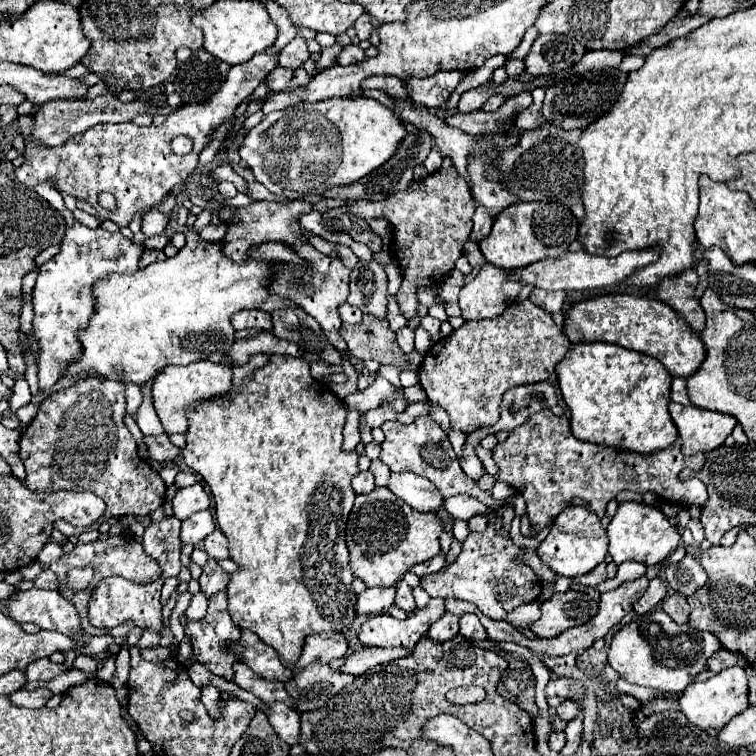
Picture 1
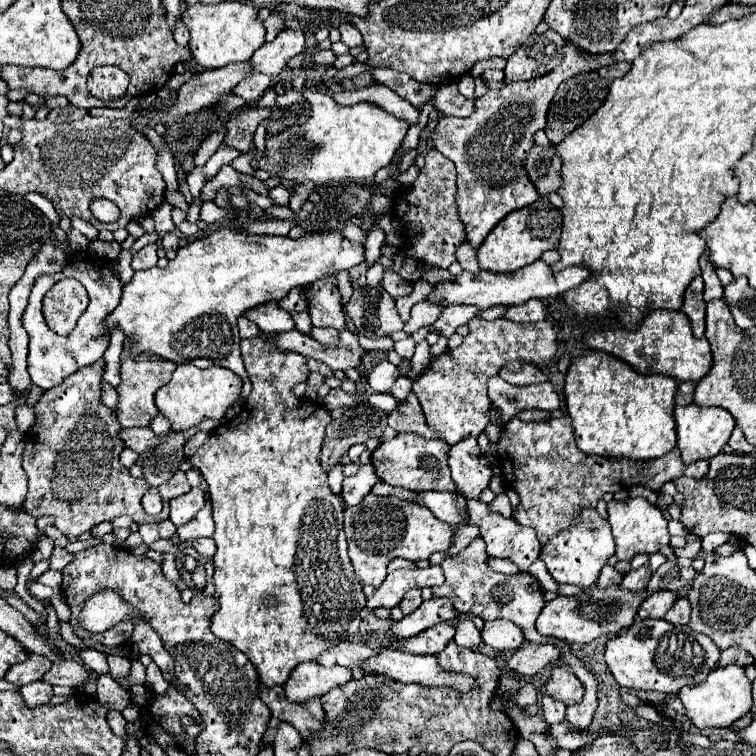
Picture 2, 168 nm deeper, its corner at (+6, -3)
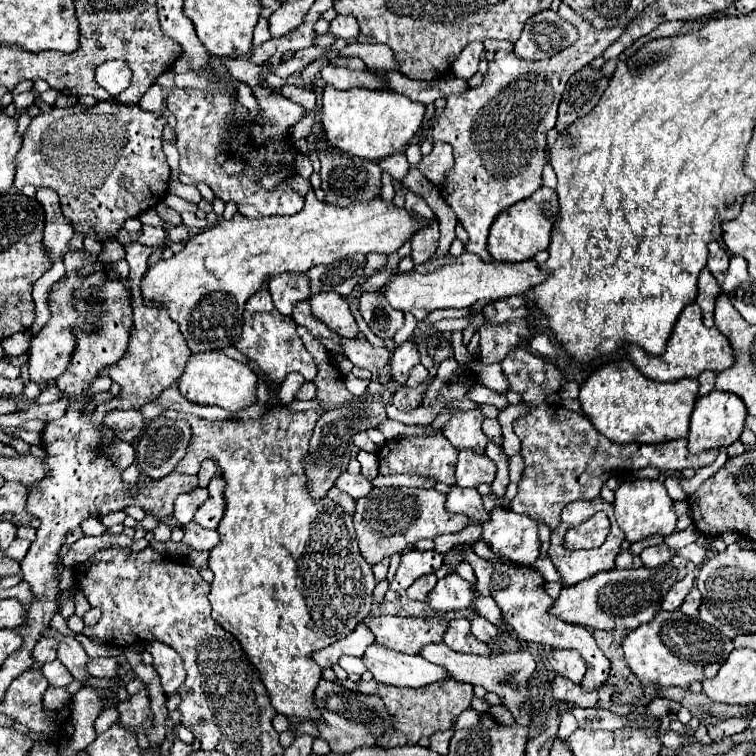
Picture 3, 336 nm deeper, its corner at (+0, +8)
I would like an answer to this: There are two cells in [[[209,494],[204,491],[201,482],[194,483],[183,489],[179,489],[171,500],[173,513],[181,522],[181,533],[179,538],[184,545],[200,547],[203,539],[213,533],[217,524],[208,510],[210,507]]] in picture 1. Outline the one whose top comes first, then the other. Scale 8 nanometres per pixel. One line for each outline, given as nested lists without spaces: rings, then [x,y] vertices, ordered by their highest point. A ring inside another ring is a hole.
[[[201,482],[194,483],[183,489],[179,489],[171,500],[173,505],[173,513],[180,522],[193,515],[197,511],[208,510],[210,507],[209,494],[204,491],[204,485]]]
[[[209,510],[197,511],[190,517],[181,521],[181,533],[179,538],[184,545],[193,545],[200,547],[203,539],[208,538],[210,533],[213,533],[217,524],[211,516]]]

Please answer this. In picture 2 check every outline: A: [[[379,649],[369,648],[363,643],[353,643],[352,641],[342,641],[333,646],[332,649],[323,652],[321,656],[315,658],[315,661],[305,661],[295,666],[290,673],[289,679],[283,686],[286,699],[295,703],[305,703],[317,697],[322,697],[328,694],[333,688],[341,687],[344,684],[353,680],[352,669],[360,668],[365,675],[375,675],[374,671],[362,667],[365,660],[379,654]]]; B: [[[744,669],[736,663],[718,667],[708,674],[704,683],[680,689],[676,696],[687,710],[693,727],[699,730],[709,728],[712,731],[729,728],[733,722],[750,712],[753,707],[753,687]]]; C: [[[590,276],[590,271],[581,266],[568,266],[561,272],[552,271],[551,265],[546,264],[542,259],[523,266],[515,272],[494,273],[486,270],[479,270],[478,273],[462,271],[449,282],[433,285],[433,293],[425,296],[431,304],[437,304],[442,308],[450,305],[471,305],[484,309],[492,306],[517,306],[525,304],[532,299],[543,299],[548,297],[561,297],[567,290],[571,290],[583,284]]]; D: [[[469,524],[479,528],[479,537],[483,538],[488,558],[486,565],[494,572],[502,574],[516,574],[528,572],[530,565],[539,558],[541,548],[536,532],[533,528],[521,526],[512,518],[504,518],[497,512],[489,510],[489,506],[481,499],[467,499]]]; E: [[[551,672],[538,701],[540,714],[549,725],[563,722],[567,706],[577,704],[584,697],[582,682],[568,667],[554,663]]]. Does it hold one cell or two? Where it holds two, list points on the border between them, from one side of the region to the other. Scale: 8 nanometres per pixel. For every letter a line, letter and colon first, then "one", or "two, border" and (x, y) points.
A: two, border (315, 660), (323, 665), (331, 666), (336, 664), (351, 669)
B: one
C: one
D: two, border (488, 557), (495, 556), (508, 559), (518, 571)
E: two, border (542, 693), (551, 695), (567, 705)

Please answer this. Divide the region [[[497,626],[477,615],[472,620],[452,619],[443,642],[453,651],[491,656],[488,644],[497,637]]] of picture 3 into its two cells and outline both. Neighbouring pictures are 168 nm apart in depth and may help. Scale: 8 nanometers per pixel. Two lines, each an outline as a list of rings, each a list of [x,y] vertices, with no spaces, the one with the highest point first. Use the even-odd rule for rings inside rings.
[[[476,614],[474,619],[470,620],[470,625],[472,635],[483,643],[489,644],[497,637],[498,627],[487,621],[485,617],[480,617],[480,615]]]
[[[452,619],[449,622],[446,634],[443,635],[443,642],[453,651],[491,656],[491,648],[472,635],[470,626],[468,619]]]

